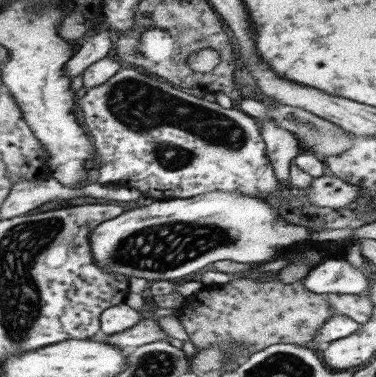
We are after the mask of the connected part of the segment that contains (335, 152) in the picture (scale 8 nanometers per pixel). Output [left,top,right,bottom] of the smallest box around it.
[239,99,351,162]

